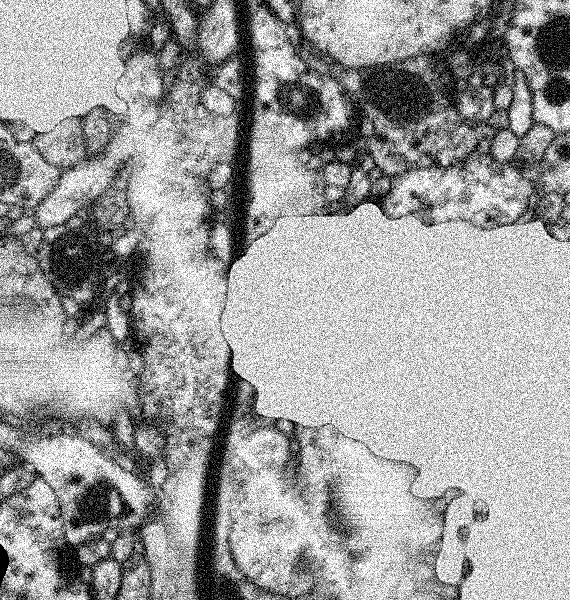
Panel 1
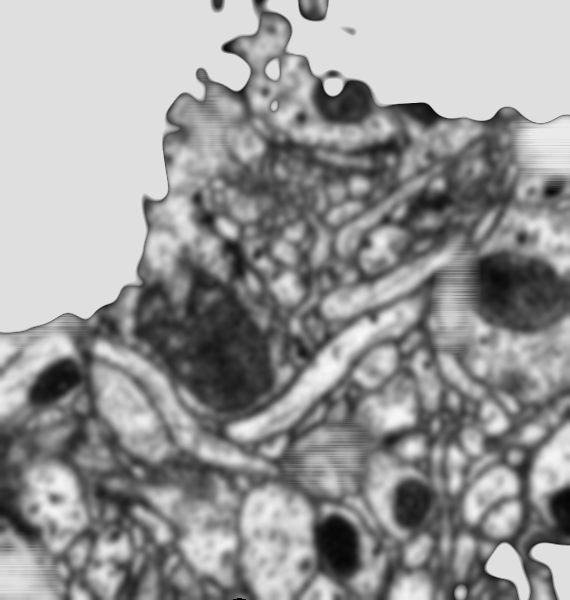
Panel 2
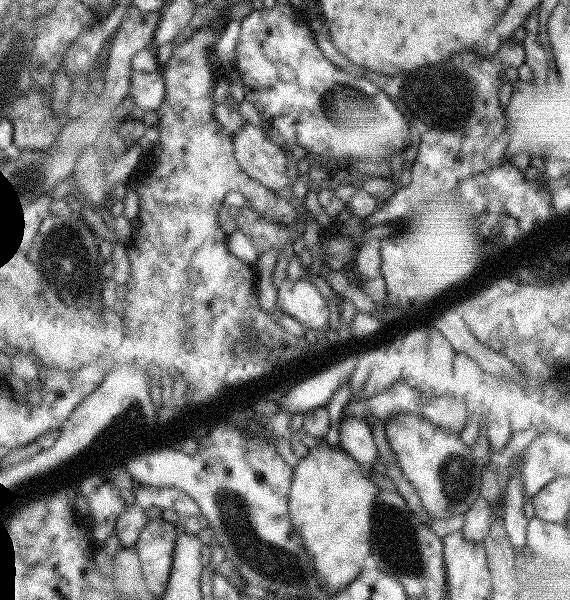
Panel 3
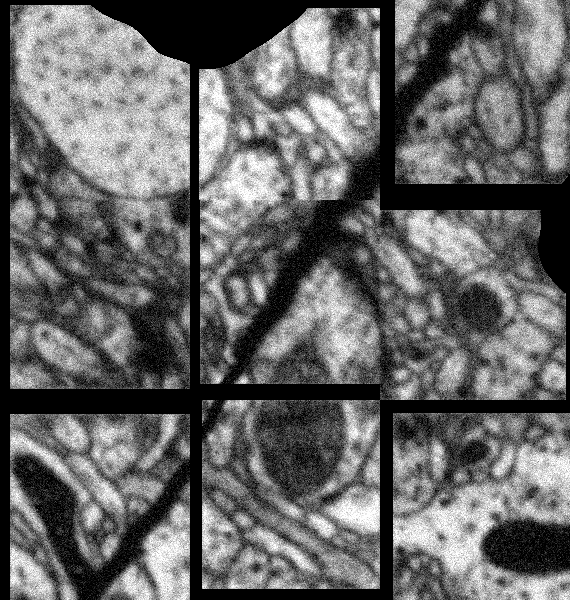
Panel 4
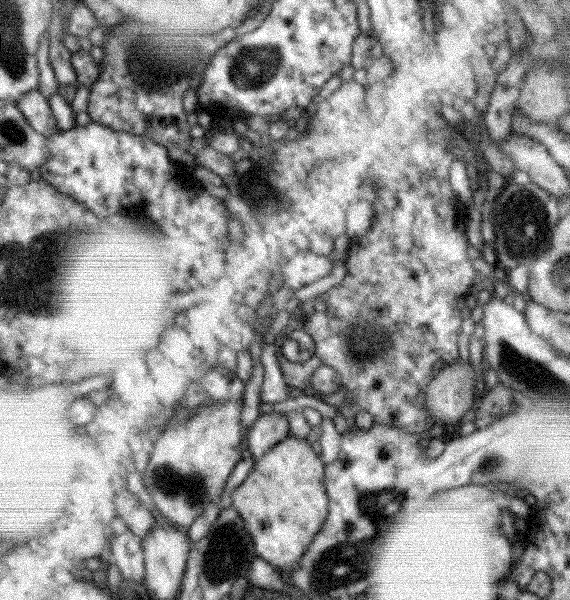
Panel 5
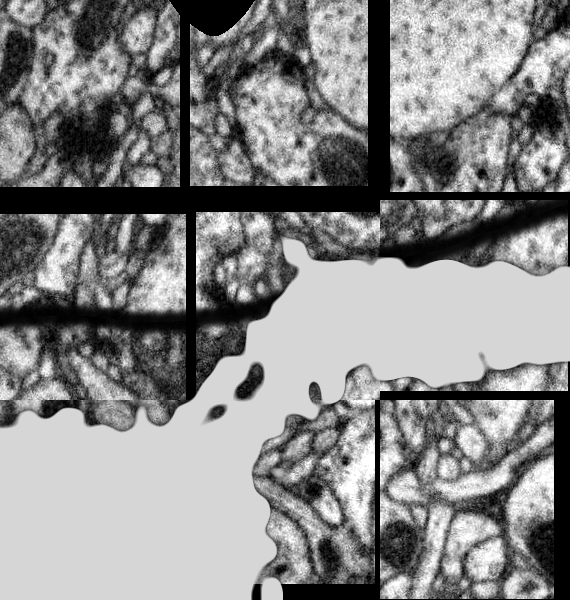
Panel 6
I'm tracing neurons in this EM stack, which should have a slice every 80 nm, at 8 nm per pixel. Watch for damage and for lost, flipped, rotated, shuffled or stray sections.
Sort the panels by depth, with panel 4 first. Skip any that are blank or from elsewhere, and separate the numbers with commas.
4, 6, 2, 3, 5, 1

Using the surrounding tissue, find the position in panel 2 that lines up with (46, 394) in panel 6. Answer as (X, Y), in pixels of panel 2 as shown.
(47, 351)

